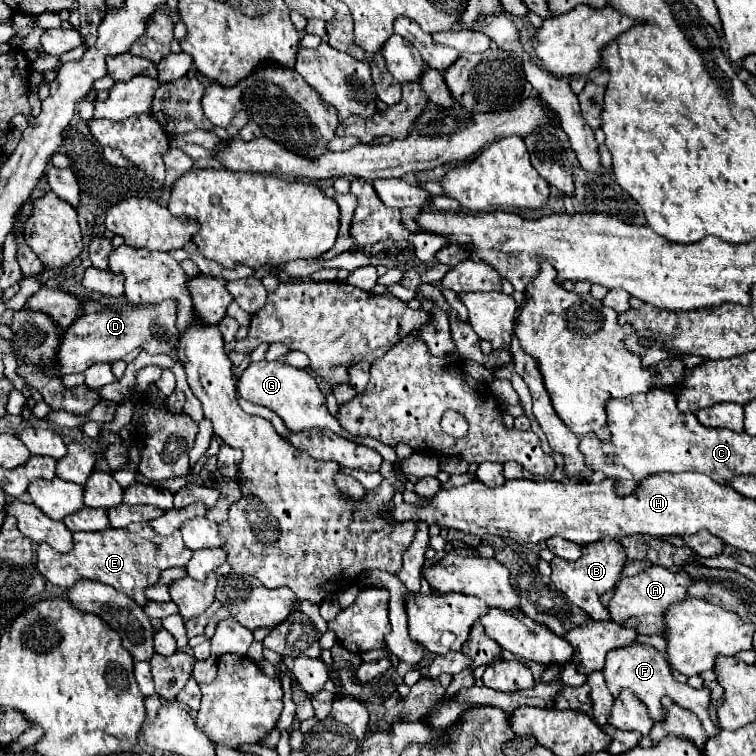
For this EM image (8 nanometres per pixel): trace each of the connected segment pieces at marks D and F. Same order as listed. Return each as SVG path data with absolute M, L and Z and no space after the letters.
M164 300L160 304L106 304L100 312L82 314L70 328L64 330L60 350L58 350L58 368L54 374L66 376L72 372L84 372L94 362L118 362L134 348L142 348L150 354L174 354L180 340L176 328L176 300Z
M636 642L636 646L628 646L628 650L612 650L612 654L608 654L606 658L606 668L604 668L604 678L608 684L608 690L618 696L622 688L632 690L646 706L648 712L652 716L654 722L662 722L664 720L664 706L660 702L660 698L670 698L676 706L686 708L690 712L694 712L698 716L698 720L702 722L708 738L716 738L718 736L718 728L716 724L710 720L708 716L708 706L710 706L710 690L708 688L700 688L694 690L688 684L680 684L672 678L670 668L666 664L666 660L662 658L662 654L658 650L654 650L648 644L640 644Z

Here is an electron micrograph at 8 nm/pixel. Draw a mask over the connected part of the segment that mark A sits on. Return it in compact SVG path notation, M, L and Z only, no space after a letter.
M650 566L642 574L636 574L636 578L622 578L616 586L616 592L612 596L612 602L608 606L610 616L618 624L626 624L628 618L638 618L640 620L640 634L646 636L664 636L666 624L664 624L664 614L672 604L678 604L686 600L688 596L688 586L692 584L692 578L684 572L672 572L662 566Z

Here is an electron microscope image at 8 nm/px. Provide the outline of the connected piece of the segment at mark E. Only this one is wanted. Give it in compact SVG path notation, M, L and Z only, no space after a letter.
M132 524L120 530L108 528L104 532L76 532L74 548L68 554L60 554L48 544L40 544L36 550L36 568L48 582L58 588L68 590L80 580L94 580L124 592L138 606L146 606L150 600L144 596L144 590L158 584L162 570L172 566L186 566L190 558L192 550L184 546L180 532L162 538L150 528L150 524Z

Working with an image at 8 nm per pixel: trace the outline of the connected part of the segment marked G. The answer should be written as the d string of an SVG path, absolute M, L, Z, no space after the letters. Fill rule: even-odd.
M254 362L250 364L240 382L238 382L238 394L252 402L252 404L260 404L270 408L272 412L276 412L284 424L294 430L294 432L302 432L302 430L312 430L312 428L328 428L348 440L354 440L356 436L352 436L350 432L346 432L336 418L330 416L330 412L326 410L326 398L320 392L316 380L312 378L312 374L308 370L300 370L282 362Z

